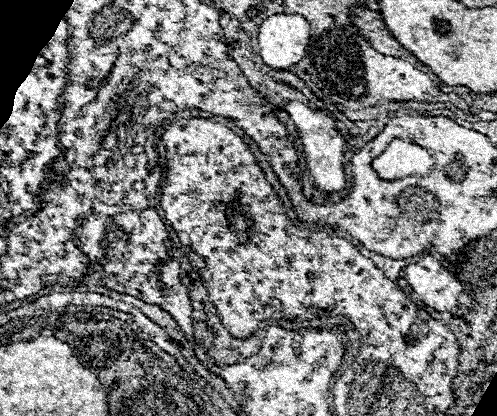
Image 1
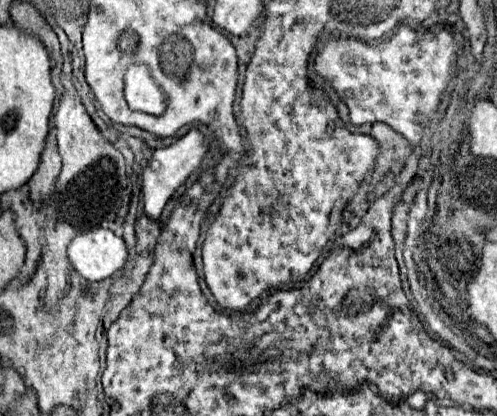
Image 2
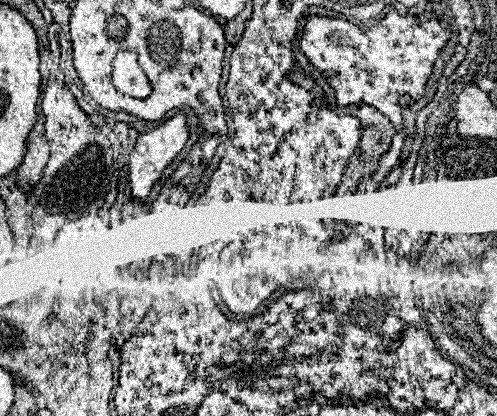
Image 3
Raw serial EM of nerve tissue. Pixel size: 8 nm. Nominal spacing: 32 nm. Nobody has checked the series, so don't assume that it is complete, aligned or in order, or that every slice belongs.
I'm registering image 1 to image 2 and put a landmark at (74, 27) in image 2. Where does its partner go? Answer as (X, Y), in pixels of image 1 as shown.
(493, 131)

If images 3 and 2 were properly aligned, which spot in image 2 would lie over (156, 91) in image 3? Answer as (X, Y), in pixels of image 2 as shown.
(169, 107)

